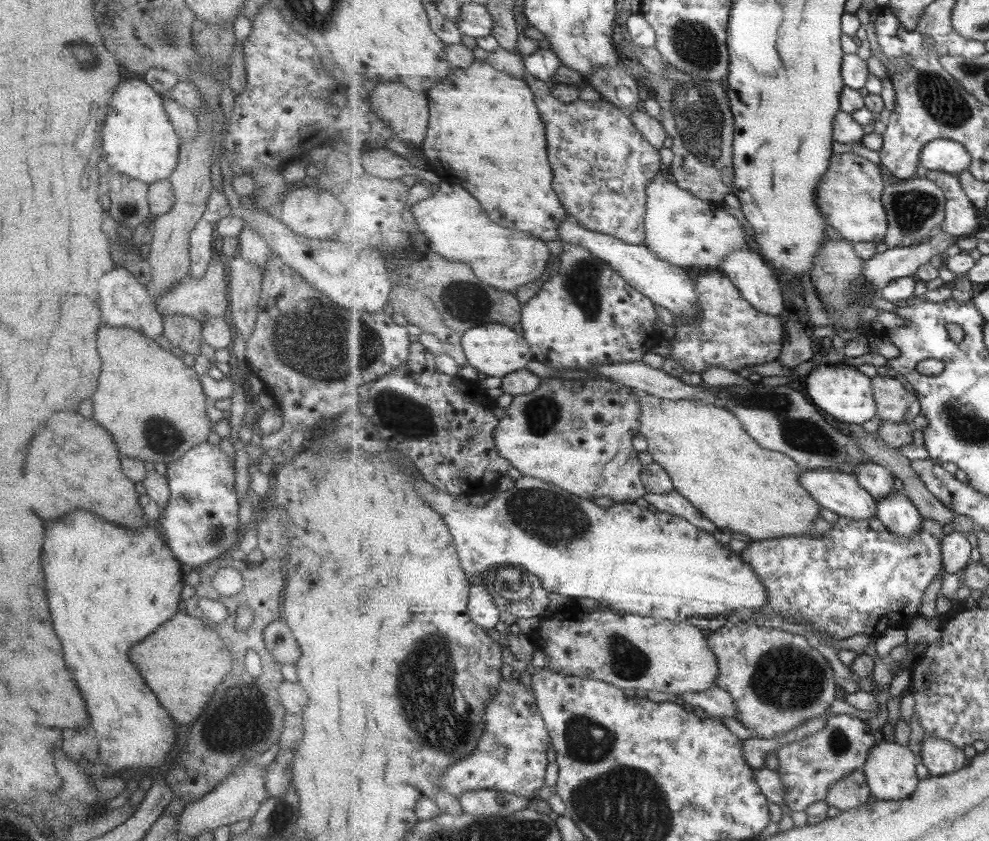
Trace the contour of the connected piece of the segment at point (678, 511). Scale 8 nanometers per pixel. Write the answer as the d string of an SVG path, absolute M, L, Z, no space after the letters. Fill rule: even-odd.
M676 490L670 493L651 492L644 496L645 500L653 504L659 512L668 512L675 516L685 517L688 521L692 521L695 526L710 533L717 532L720 528L709 520L690 500L681 492Z

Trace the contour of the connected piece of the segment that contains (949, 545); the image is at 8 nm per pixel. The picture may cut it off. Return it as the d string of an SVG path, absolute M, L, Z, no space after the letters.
M954 531L945 538L943 544L943 557L945 558L944 570L946 570L946 573L960 575L961 572L964 572L971 564L973 543L968 540L967 535L966 532Z

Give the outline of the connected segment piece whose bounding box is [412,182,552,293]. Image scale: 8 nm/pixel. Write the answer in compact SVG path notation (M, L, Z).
M441 182L436 194L412 205L412 212L422 231L428 235L430 246L437 253L454 262L471 264L480 280L500 290L516 293L520 286L532 284L548 272L548 266L552 261L552 250L548 248L546 241L538 238L534 233L516 232L492 222L492 218L488 216L480 200L460 184L448 184L448 182L442 184Z

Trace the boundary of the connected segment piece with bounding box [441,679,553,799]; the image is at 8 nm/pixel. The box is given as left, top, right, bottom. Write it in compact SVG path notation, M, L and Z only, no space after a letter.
M520 679L506 680L486 711L486 733L482 735L480 747L472 755L460 759L446 769L442 777L441 790L461 798L466 792L495 789L534 796L547 785L549 771L548 752L553 745L545 716L540 710L537 694Z

